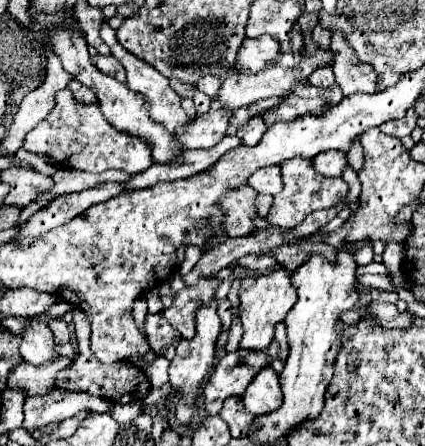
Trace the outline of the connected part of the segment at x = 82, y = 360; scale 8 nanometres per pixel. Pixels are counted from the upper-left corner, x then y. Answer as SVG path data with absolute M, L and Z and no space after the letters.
M74 309L72 313L74 313L74 327L76 327L76 337L79 352L81 353L68 369L64 369L64 371L60 371L56 375L54 387L62 389L62 391L86 391L88 395L102 397L102 399L106 399L110 403L120 403L120 405L144 399L144 397L134 397L140 389L142 389L140 393L144 393L144 395L150 389L144 371L140 367L134 367L134 365L126 363L126 361L124 363L100 363L100 361L96 361L96 357L94 357L94 353L90 349L90 323L88 323L86 315L80 309Z

